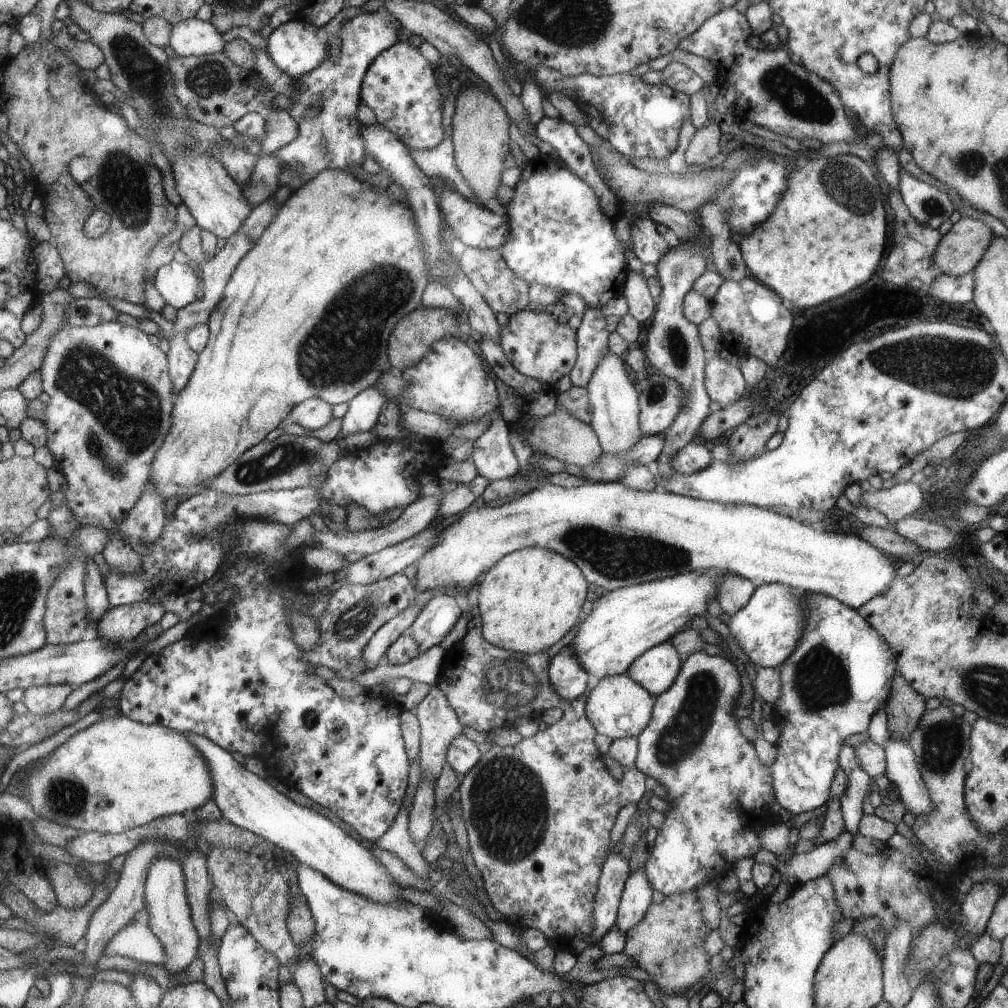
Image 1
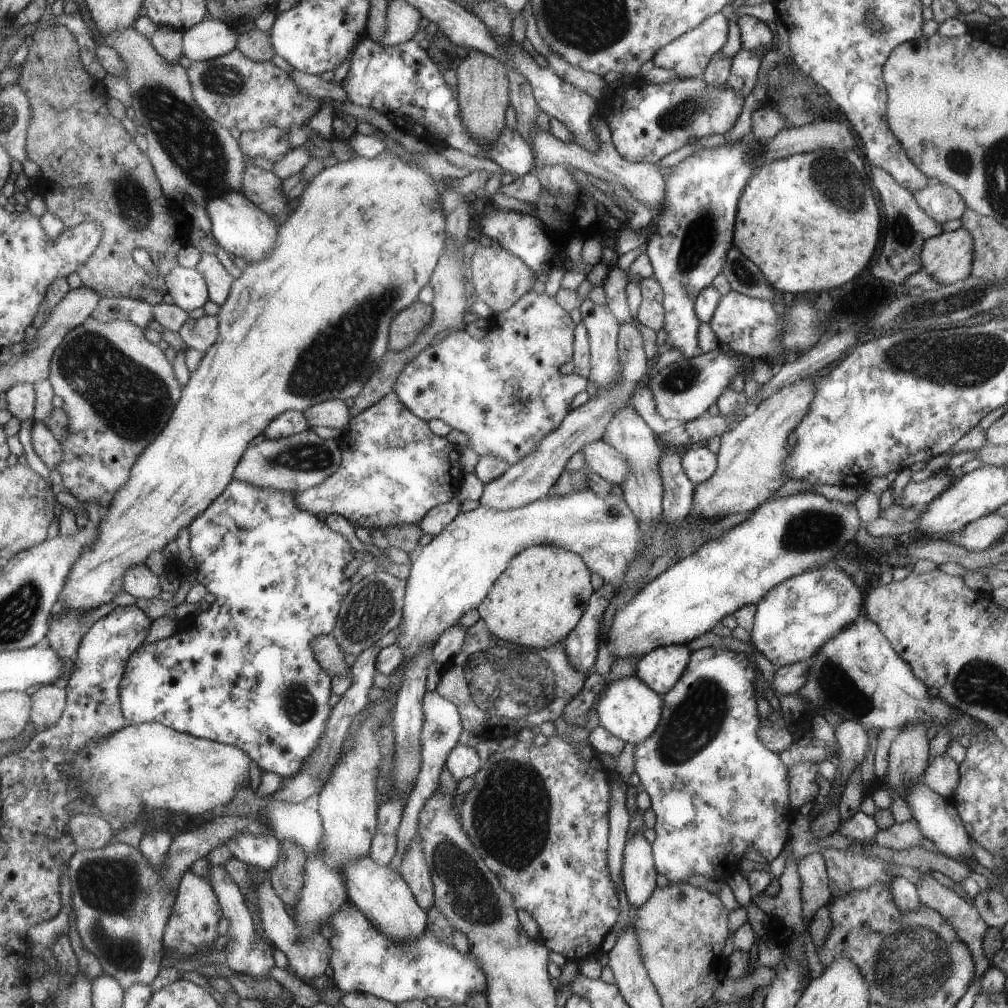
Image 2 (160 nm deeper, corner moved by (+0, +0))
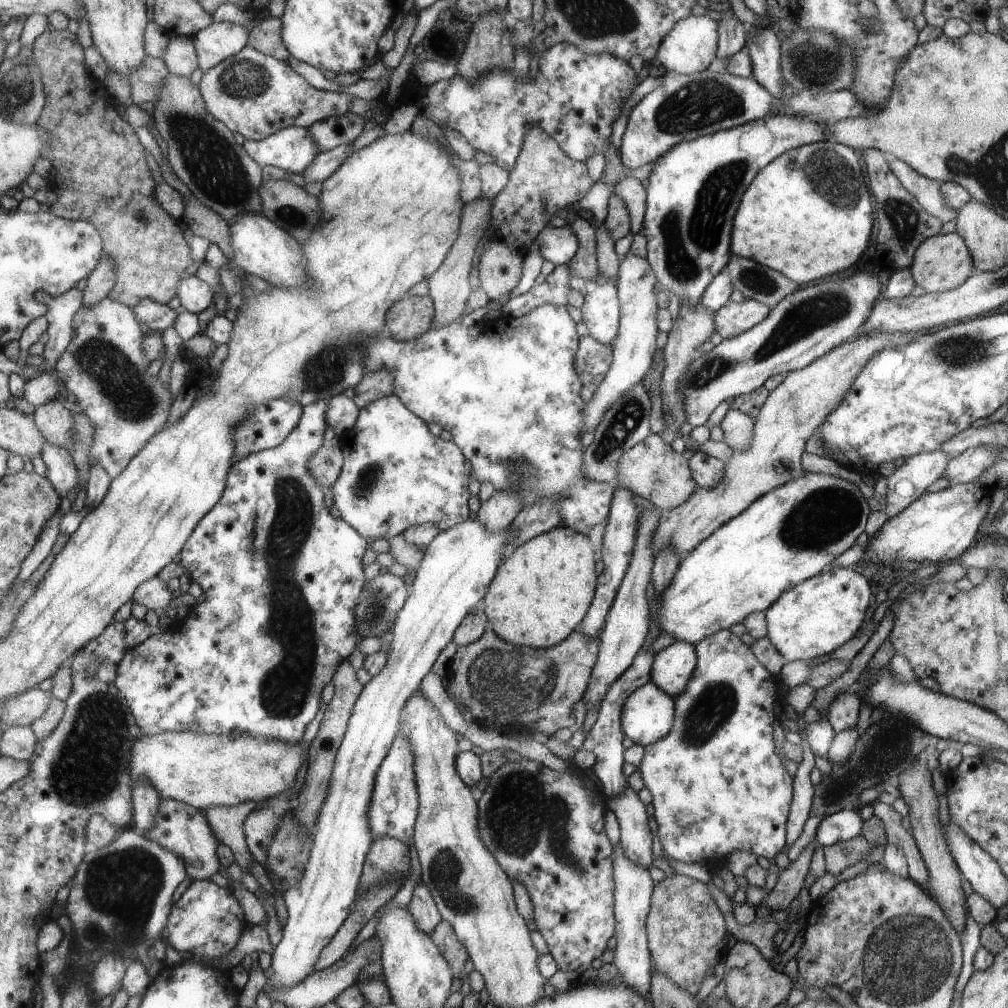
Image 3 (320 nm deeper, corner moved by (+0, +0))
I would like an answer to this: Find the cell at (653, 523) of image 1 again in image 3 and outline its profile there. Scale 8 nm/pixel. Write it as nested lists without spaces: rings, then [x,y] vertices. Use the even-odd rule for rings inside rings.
[[[465,520],[444,532],[440,531],[428,544],[419,570],[410,588],[409,598],[405,606],[398,611],[393,624],[391,651],[387,654],[386,666],[363,686],[360,696],[354,705],[352,716],[347,724],[347,731],[338,747],[329,791],[321,806],[313,848],[303,877],[298,883],[288,887],[283,893],[288,911],[288,921],[283,929],[283,938],[273,947],[270,970],[267,973],[269,984],[276,989],[294,987],[304,979],[308,979],[315,971],[321,952],[333,940],[345,920],[349,918],[356,900],[357,890],[368,858],[374,836],[369,827],[368,810],[373,796],[378,767],[389,754],[401,726],[401,710],[407,700],[417,691],[420,682],[434,666],[438,654],[453,640],[454,633],[462,619],[472,610],[478,608],[485,598],[487,588],[502,564],[504,547],[510,540],[509,531],[491,533],[481,521]]]

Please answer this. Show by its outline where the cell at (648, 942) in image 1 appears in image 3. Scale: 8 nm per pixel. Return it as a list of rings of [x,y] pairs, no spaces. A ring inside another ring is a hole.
[[[674,873],[672,876],[666,877],[664,880],[656,883],[653,888],[653,893],[651,896],[651,905],[649,908],[649,913],[646,919],[646,932],[647,939],[649,942],[649,949],[651,952],[652,962],[654,969],[658,969],[660,972],[663,972],[671,981],[674,981],[678,986],[681,986],[685,991],[688,991],[692,996],[696,995],[698,992],[698,988],[700,988],[700,984],[702,984],[702,978],[704,978],[704,974],[712,968],[716,964],[716,958],[720,958],[724,952],[728,952],[728,944],[727,950],[724,950],[724,946],[722,946],[722,936],[727,934],[726,932],[726,924],[724,924],[724,918],[722,918],[722,914],[720,914],[720,910],[718,910],[718,906],[716,906],[716,902],[710,898],[710,894],[708,894],[708,890],[706,890],[707,884],[698,882],[697,879],[694,878],[686,878],[686,875],[679,875]]]

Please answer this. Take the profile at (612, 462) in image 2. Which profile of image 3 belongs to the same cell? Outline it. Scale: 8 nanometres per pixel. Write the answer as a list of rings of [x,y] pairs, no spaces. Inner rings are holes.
[[[652,432],[622,455],[617,471],[615,482],[619,487],[629,488],[634,494],[650,500],[662,512],[684,504],[698,488],[686,454],[676,453],[660,435]]]

